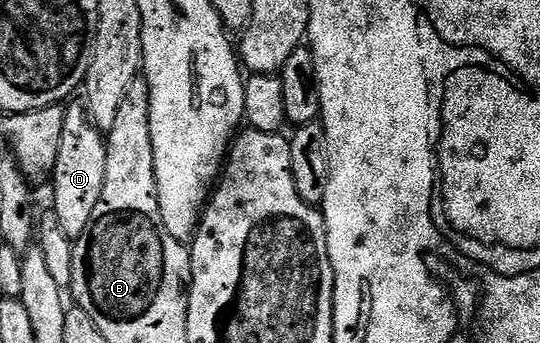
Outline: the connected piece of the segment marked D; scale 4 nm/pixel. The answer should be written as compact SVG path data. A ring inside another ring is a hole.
M84 104L69 105L63 119L63 139L59 139L59 159L53 168L53 205L51 212L59 219L59 227L67 231L70 239L83 235L91 214L95 212L95 203L103 195L103 179L107 175L107 147L102 130L93 125L89 110Z

